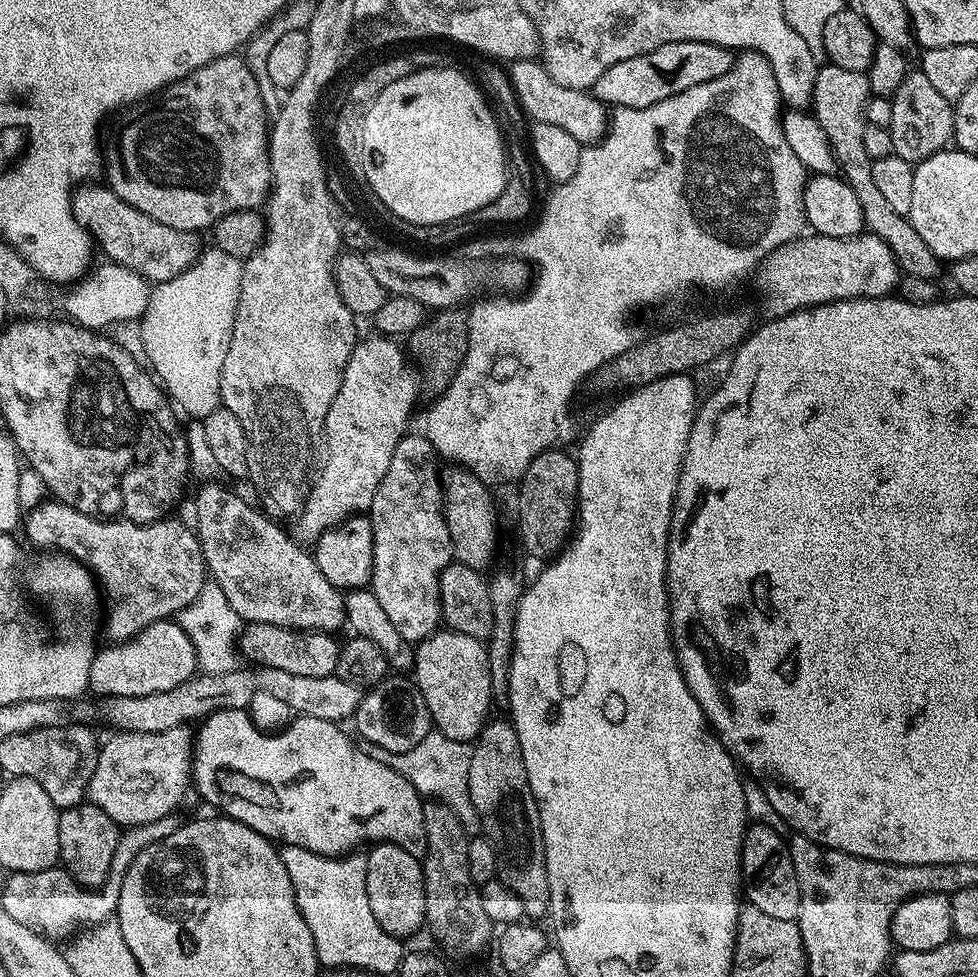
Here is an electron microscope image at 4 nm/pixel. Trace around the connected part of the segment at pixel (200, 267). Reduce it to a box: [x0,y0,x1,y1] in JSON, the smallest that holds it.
[139,250,243,418]

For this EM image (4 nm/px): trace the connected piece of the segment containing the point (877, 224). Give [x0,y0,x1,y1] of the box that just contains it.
[811,63,941,280]

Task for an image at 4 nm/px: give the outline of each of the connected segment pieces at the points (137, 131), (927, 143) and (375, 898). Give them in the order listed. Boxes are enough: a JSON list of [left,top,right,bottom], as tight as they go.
[[114,54,272,233],[891,70,956,165],[366,842,426,941]]

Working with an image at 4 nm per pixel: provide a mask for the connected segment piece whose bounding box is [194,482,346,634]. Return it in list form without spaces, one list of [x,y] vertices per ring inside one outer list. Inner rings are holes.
[[[208,482],[204,489],[196,496],[196,524],[194,523],[194,531],[200,541],[200,549],[204,552],[204,563],[207,571],[216,579],[216,584],[219,595],[225,596],[230,602],[233,613],[241,621],[251,622],[253,625],[259,626],[261,624],[272,624],[275,628],[291,628],[298,632],[305,634],[311,634],[314,632],[326,632],[329,634],[339,633],[339,628],[345,627],[346,621],[344,618],[344,598],[345,593],[333,587],[330,582],[326,582],[326,578],[322,574],[322,570],[318,570],[315,559],[311,555],[308,556],[295,544],[294,541],[290,540],[286,533],[282,529],[278,528],[274,523],[267,520],[262,513],[256,508],[251,508],[246,501],[240,496],[235,496],[228,488],[223,488],[220,484],[212,484],[216,482]]]

